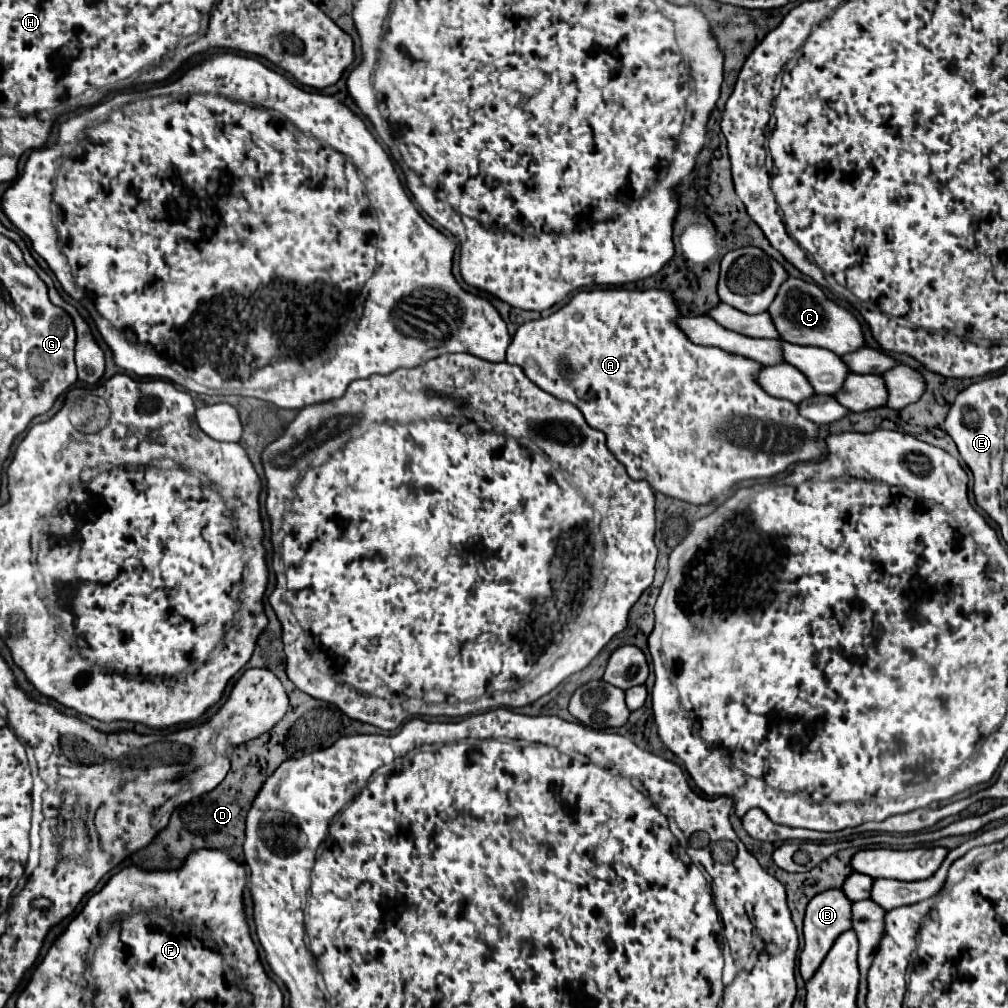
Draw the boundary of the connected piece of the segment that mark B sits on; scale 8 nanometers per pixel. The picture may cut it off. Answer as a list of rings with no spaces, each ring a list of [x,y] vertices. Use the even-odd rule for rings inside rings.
[[[841,888],[835,890],[825,890],[821,894],[817,894],[809,904],[807,904],[805,911],[805,948],[799,956],[799,972],[803,976],[803,980],[811,980],[813,974],[817,972],[817,968],[821,966],[821,962],[825,960],[829,948],[833,946],[835,938],[851,928],[851,906],[853,902],[843,894]]]

